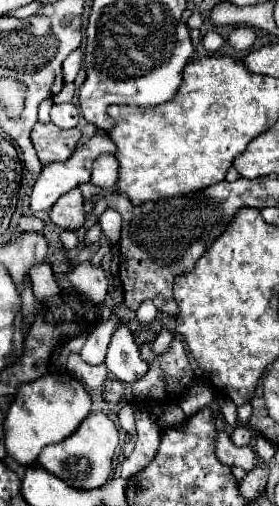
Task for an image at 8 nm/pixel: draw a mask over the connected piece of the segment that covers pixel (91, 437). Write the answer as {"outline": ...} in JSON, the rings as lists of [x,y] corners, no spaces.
{"outline":[[[91,411],[81,421],[77,431],[73,435],[69,435],[69,439],[61,441],[61,443],[55,443],[55,445],[47,445],[39,453],[37,463],[43,469],[47,469],[49,473],[53,473],[55,477],[63,479],[69,487],[97,489],[97,487],[105,485],[107,479],[109,479],[117,443],[119,443],[119,433],[117,433],[115,423],[103,411]]]}

